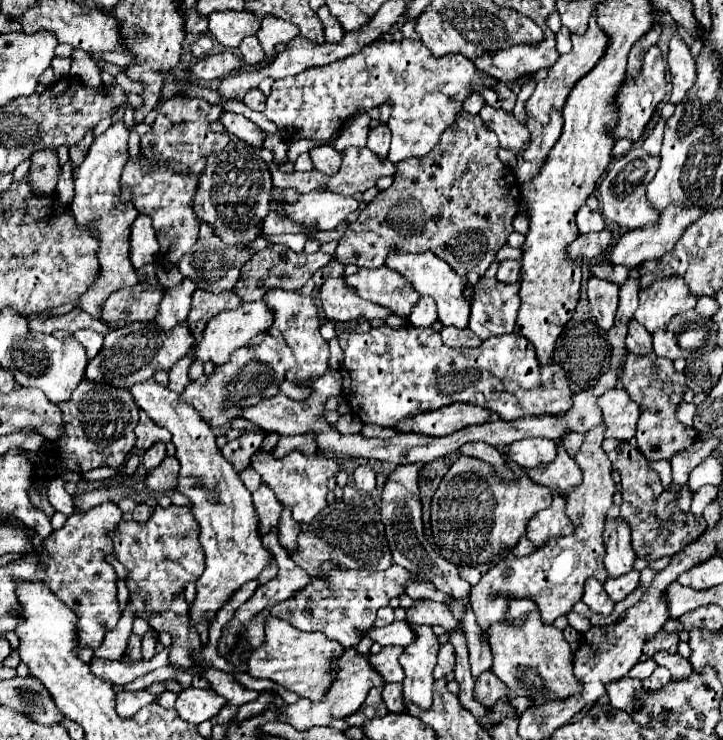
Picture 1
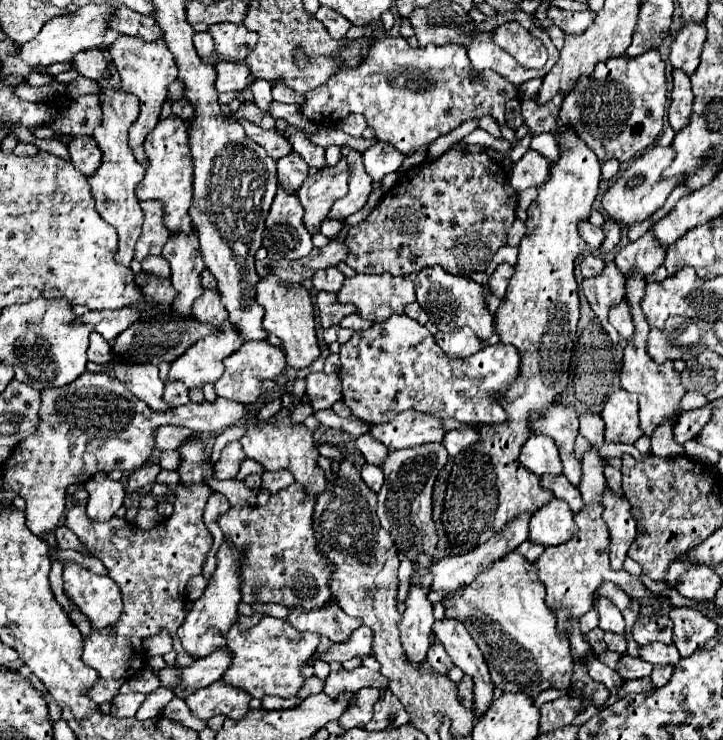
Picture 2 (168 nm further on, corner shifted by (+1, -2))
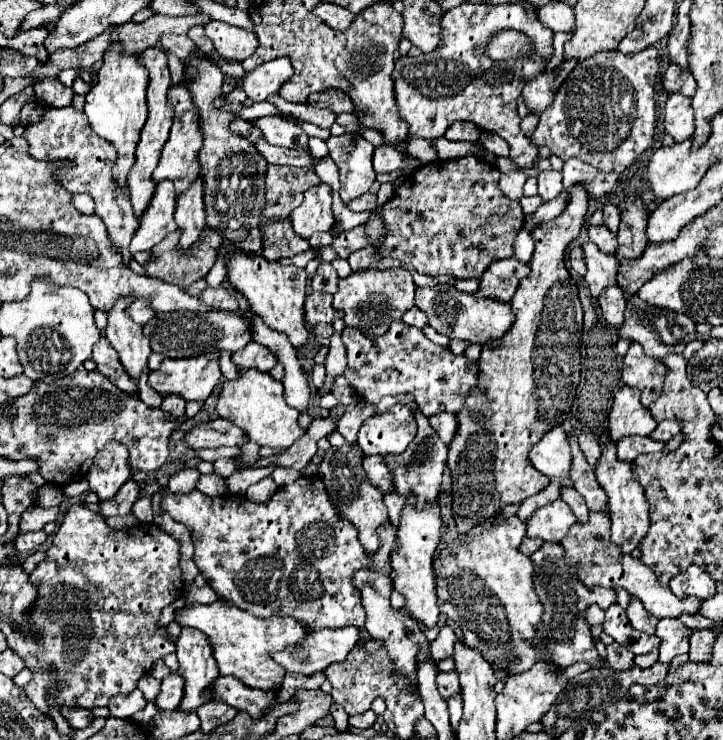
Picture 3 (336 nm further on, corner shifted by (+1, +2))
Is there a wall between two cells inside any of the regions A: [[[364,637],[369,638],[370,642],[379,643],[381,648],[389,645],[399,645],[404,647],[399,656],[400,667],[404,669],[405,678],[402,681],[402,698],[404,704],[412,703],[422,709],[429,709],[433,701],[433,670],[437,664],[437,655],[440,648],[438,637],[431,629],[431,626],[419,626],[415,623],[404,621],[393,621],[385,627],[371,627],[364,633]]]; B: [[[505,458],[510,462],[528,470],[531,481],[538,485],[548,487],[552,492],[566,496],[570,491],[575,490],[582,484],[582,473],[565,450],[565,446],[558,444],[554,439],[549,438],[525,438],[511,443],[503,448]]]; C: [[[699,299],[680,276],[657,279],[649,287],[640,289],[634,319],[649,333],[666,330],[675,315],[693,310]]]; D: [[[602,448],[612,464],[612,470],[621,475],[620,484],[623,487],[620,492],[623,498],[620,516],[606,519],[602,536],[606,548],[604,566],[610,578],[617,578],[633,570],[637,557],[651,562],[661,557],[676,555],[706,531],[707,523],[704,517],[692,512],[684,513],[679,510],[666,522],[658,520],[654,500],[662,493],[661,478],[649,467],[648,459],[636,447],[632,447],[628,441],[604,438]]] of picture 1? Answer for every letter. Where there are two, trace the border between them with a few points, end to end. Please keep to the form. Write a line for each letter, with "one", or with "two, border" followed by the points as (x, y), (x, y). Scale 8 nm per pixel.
A: two, border (408, 622), (415, 637), (404, 647)
B: two, border (558, 444), (556, 456), (550, 462), (532, 466), (528, 470)
C: one
D: two, border (620, 515), (629, 527), (631, 547), (636, 557)

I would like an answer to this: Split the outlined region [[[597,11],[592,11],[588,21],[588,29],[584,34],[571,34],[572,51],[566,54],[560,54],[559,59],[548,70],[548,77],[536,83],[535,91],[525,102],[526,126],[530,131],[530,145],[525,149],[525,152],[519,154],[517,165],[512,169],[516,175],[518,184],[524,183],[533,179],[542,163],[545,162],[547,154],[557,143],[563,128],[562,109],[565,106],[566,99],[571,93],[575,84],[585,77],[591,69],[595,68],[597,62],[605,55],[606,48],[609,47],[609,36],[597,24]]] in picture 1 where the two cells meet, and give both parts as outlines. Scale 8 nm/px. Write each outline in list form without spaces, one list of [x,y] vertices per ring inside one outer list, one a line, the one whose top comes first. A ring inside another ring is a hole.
[[[592,11],[588,21],[588,29],[584,34],[571,34],[572,51],[560,54],[559,59],[548,70],[548,77],[536,83],[535,91],[525,102],[526,116],[535,118],[537,122],[547,124],[551,110],[562,110],[566,99],[571,93],[575,84],[585,77],[591,69],[595,68],[597,62],[605,55],[606,48],[609,47],[609,36],[597,24],[597,11]]]
[[[551,110],[547,124],[528,117],[526,126],[530,131],[530,145],[525,149],[525,152],[519,154],[519,158],[516,159],[517,165],[512,169],[518,184],[527,182],[537,175],[547,154],[561,135],[563,122],[562,110]]]

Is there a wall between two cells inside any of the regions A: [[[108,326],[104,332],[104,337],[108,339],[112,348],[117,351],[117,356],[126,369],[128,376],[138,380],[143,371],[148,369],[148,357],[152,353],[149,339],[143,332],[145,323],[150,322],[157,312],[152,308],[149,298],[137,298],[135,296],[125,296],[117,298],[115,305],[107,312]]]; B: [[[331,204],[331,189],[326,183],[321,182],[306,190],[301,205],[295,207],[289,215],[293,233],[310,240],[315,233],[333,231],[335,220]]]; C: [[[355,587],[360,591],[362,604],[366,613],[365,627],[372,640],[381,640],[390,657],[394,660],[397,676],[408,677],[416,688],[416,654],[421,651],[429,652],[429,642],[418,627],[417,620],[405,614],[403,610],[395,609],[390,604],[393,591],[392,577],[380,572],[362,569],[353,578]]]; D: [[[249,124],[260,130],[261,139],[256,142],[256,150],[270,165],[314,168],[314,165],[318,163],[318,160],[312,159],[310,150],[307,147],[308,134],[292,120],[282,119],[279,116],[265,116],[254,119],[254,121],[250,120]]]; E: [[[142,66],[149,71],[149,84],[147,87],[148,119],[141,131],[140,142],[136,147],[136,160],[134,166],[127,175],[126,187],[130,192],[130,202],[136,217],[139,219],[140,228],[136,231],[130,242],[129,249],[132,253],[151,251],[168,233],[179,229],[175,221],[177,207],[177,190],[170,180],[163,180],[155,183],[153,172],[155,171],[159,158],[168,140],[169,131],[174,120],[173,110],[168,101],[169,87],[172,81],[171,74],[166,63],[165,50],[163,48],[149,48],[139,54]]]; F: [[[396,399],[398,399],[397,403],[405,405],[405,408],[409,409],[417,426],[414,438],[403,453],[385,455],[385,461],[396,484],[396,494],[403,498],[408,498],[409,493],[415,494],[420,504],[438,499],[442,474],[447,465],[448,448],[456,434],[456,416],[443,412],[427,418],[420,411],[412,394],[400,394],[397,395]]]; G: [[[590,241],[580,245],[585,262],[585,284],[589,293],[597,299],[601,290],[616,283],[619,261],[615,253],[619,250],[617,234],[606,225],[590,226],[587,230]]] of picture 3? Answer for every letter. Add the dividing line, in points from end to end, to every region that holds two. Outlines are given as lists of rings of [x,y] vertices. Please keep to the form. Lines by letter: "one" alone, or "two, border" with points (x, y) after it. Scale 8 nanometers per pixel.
A: two, border (137, 298), (126, 309), (126, 312), (134, 321), (142, 326)
B: one
C: one
D: two, border (261, 138), (270, 144), (280, 146), (307, 147)
E: two, border (157, 183), (155, 192), (139, 219)
F: two, border (428, 418), (431, 428), (448, 446)
G: two, border (590, 240), (603, 252), (614, 255)

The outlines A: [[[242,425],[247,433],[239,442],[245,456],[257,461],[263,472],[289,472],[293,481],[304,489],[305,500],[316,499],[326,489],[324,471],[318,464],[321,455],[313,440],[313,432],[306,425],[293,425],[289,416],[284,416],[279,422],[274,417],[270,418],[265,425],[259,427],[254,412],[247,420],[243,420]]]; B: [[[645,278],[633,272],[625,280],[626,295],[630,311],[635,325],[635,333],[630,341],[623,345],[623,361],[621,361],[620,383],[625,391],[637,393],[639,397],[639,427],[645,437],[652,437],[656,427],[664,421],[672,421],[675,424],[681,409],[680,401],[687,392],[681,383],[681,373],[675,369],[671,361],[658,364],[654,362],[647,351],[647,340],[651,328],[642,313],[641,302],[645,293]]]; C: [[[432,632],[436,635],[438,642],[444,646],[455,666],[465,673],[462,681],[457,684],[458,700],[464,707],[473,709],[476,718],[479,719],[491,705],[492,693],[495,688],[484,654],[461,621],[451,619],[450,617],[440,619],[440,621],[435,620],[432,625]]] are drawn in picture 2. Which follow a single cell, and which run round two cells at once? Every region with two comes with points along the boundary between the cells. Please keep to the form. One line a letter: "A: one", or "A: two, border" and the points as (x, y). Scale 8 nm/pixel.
A: one
B: one
C: two, border (465, 674), (469, 675), (473, 680), (473, 708)

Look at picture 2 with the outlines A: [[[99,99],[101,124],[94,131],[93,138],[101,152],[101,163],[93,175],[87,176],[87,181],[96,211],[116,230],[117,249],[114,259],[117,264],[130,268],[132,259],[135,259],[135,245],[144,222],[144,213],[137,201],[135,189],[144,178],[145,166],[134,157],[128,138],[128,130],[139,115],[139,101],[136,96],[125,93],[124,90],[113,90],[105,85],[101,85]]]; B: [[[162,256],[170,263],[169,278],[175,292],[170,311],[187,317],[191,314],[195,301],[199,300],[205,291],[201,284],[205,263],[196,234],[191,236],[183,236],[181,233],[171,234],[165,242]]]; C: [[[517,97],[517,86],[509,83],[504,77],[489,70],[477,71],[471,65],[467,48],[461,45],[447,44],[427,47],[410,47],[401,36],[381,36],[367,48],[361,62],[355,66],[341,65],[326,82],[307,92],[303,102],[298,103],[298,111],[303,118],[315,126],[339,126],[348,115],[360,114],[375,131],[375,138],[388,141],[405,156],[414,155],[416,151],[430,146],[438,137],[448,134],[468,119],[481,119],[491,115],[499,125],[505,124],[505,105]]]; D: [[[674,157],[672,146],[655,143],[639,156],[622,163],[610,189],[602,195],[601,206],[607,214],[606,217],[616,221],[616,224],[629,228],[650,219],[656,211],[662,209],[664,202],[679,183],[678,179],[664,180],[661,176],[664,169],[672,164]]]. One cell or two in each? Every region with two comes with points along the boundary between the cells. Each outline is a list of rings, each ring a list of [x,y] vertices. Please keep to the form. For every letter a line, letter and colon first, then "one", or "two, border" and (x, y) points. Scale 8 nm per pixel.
A: one
B: one
C: one
D: one

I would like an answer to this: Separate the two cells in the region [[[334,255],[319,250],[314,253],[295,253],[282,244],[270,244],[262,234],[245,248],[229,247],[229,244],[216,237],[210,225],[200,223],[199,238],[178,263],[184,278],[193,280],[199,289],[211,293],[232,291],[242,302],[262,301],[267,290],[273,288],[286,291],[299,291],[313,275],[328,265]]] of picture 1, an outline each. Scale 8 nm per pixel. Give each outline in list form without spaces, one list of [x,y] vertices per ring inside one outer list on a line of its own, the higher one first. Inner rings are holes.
[[[200,223],[199,238],[178,263],[178,269],[184,278],[193,280],[199,289],[209,291],[211,293],[222,293],[223,291],[234,292],[235,286],[240,279],[241,268],[245,266],[247,260],[252,258],[257,251],[265,250],[270,243],[262,234],[257,237],[251,244],[245,248],[229,247],[229,244],[221,241],[220,237],[216,237],[216,232],[213,231],[210,225]]]
[[[270,244],[265,250],[257,251],[255,255],[252,255],[252,258],[249,258],[245,266],[241,268],[240,279],[234,288],[234,294],[242,302],[254,302],[262,301],[267,290],[273,288],[299,291],[305,283],[312,279],[318,269],[328,265],[333,258],[334,255],[323,253],[321,250],[314,253],[295,253],[286,245]]]

